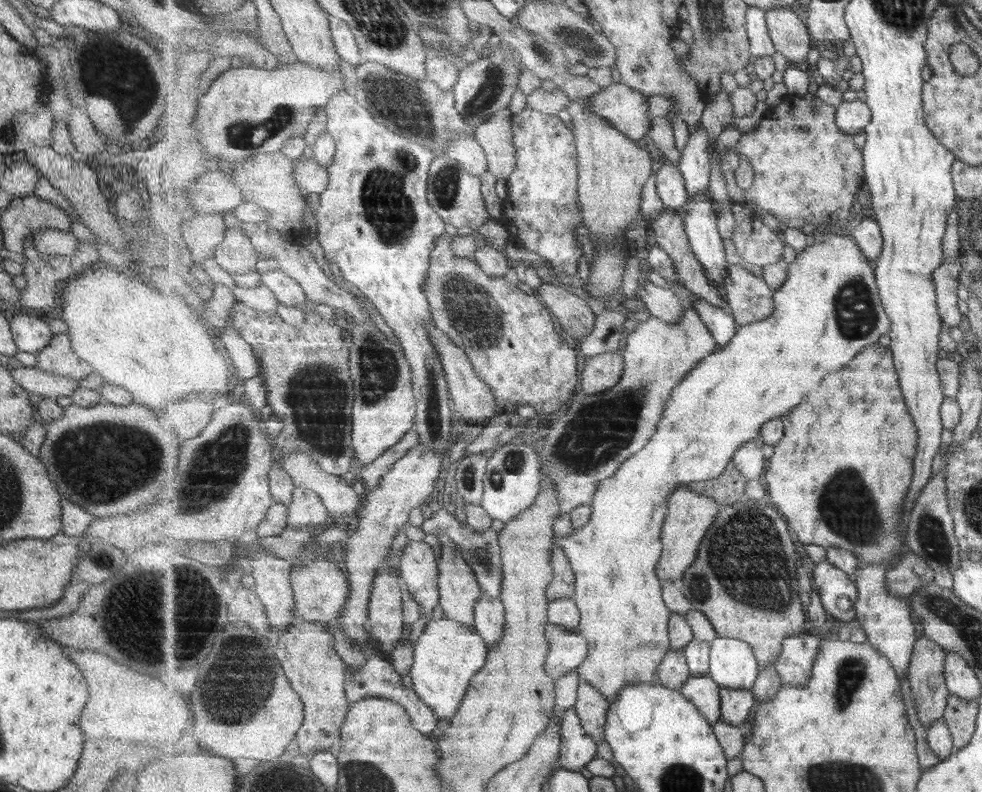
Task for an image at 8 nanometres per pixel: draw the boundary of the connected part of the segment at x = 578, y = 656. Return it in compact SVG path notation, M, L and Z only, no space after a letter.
M551 622L547 623L546 635L550 640L546 672L557 680L578 671L590 652L588 640L577 631L569 631Z

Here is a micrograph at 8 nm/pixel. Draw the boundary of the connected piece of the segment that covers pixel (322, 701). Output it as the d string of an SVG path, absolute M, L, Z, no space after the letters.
M300 619L288 626L286 633L278 635L274 652L292 688L304 702L306 720L299 729L296 741L304 756L313 756L319 751L340 748L342 728L350 712L350 701L345 696L345 683L349 678L348 666L335 649L335 637L327 624Z

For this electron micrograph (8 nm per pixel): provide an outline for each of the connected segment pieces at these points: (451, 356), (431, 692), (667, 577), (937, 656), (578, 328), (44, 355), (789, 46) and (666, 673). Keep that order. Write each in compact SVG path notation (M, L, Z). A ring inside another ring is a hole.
M434 322L430 326L430 339L433 340L434 347L438 349L446 369L446 379L453 400L454 413L474 423L484 423L499 415L496 394L490 385L477 374L468 354L460 346L457 346L451 337Z
M444 617L431 620L425 625L415 644L414 664L409 676L413 690L428 704L438 719L449 721L458 715L471 682L486 666L487 648L486 641L476 627L471 628Z
M679 486L670 496L667 518L662 528L662 558L657 568L658 577L662 582L680 584L685 571L695 562L701 540L706 538L706 531L713 526L721 507L714 498L693 492L686 486Z
M922 636L914 645L914 656L908 671L908 680L915 694L917 717L927 729L941 717L944 717L949 697L951 695L945 680L945 651L930 638Z
M543 283L537 292L569 338L582 339L596 328L597 317L577 293L548 283Z
M65 333L53 335L34 359L35 367L39 370L79 382L91 372L90 366L71 350Z
M772 8L766 12L766 19L779 52L791 63L805 67L811 48L817 45L808 24L789 8Z
M671 650L659 667L657 683L677 691L693 677L683 650Z

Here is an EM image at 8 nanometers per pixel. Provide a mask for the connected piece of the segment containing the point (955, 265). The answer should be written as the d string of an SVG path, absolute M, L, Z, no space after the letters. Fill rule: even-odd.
M959 260L944 261L942 266L934 272L936 291L938 292L938 310L943 322L955 326L961 322L961 314L957 310L957 274L959 274Z

